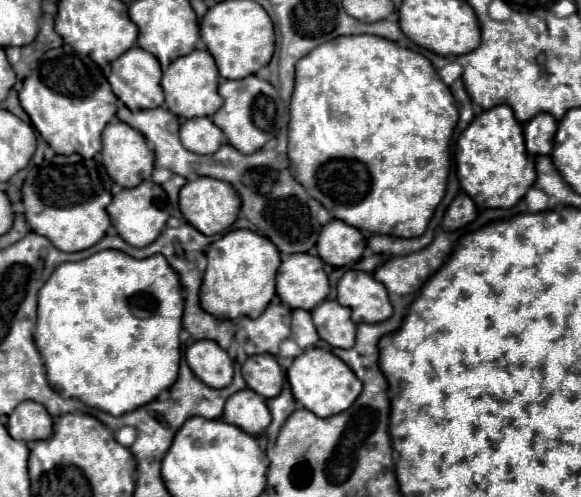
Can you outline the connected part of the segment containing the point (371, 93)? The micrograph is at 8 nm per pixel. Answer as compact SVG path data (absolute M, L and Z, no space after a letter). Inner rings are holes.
M349 35L327 41L297 61L289 115L291 175L335 219L369 233L395 237L425 233L447 189L449 145L459 119L455 97L427 57L377 35Z

